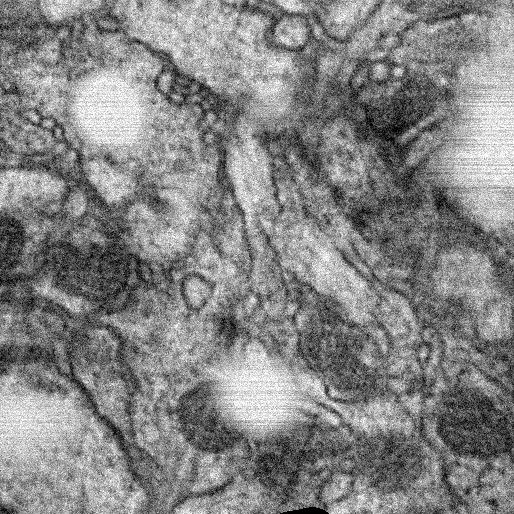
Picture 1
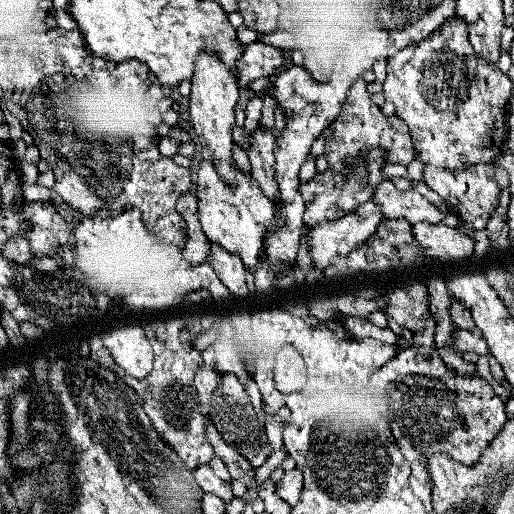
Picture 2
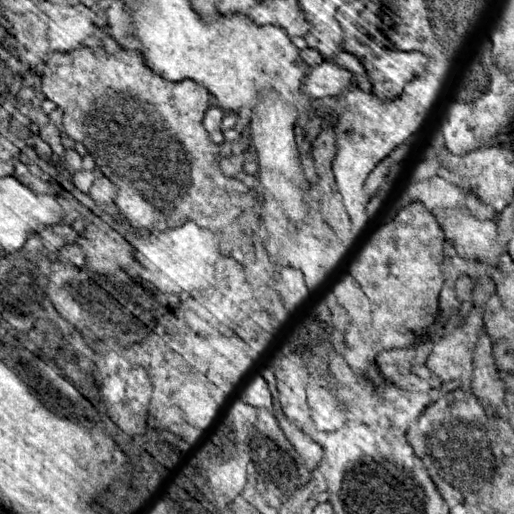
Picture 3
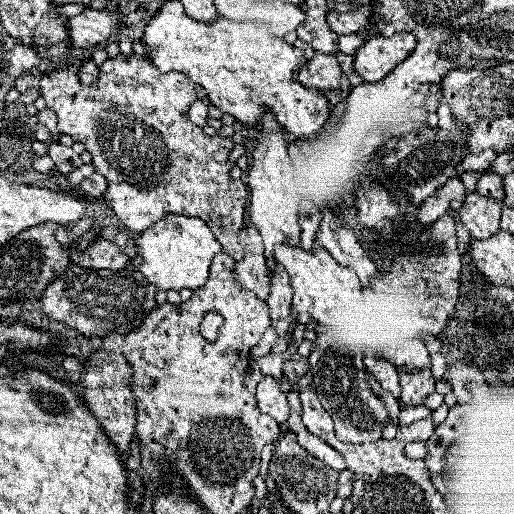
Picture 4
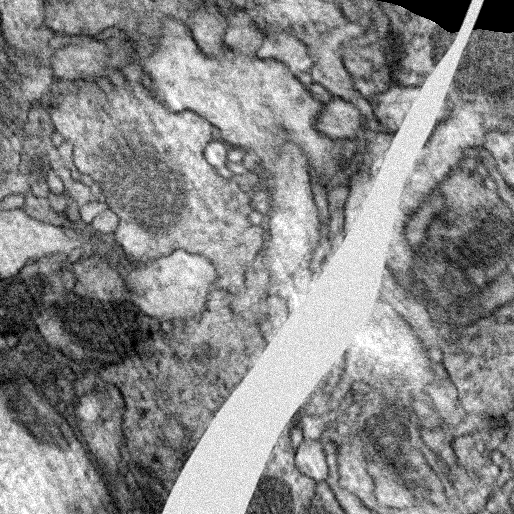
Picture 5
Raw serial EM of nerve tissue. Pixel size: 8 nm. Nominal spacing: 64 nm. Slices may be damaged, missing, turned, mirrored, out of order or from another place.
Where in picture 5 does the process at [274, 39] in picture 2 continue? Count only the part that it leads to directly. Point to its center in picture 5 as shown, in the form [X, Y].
[359, 101]

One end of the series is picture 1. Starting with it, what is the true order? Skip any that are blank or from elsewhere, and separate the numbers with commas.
1, 4, 5, 3, 2

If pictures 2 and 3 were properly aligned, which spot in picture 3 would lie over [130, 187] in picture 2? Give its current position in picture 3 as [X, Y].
[189, 201]

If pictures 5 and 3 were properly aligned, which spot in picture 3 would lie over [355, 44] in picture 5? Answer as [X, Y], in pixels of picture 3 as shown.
[352, 9]

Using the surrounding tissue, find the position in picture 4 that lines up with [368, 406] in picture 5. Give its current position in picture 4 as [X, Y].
[317, 340]

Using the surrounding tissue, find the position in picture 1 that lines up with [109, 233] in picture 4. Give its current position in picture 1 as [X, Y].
[86, 208]

